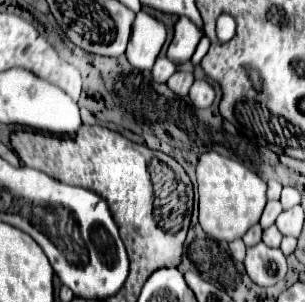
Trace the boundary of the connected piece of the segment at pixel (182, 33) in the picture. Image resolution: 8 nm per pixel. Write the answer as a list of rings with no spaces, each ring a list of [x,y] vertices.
[[[179,18],[179,22],[175,24],[175,36],[167,48],[167,58],[173,64],[189,62],[199,40],[201,40],[201,30],[189,18]]]

